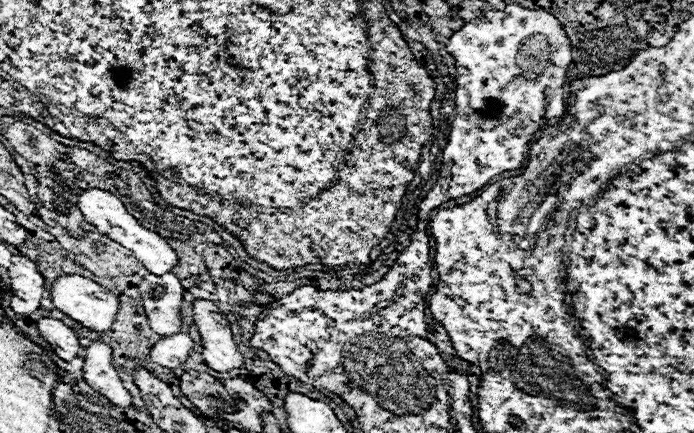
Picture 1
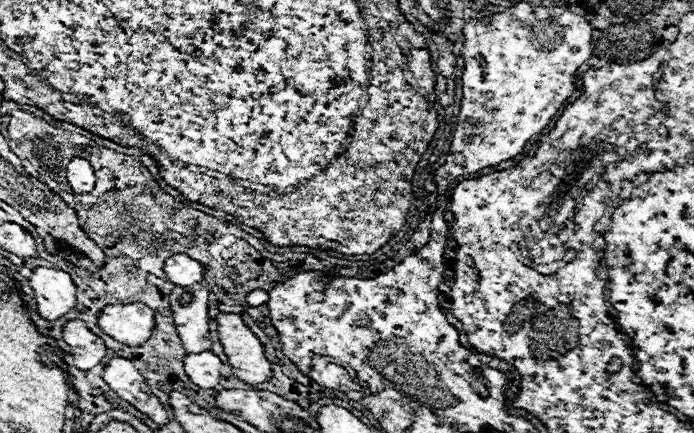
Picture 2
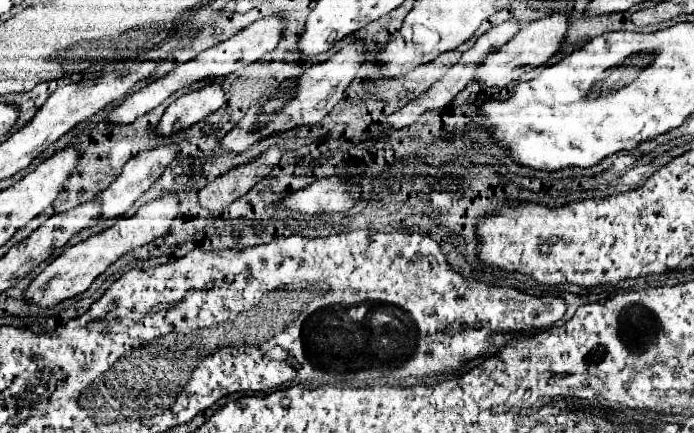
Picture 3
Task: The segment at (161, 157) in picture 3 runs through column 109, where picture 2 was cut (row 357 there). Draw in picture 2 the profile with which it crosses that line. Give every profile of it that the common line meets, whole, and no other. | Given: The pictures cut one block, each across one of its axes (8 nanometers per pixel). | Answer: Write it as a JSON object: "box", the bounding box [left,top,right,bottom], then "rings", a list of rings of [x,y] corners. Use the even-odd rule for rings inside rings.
{"box":[184,352,222,390],"rings":[[[200,352],[200,354],[188,354],[184,360],[184,372],[188,378],[206,390],[214,390],[222,376],[222,360],[214,352]]]}

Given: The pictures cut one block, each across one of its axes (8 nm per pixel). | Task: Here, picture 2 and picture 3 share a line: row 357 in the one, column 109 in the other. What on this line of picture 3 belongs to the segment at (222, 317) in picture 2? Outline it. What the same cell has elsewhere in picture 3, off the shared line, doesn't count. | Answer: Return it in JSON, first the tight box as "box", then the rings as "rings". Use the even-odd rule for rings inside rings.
{"box":[26,192,180,306],"rings":[[[170,192],[170,194],[162,196],[162,198],[156,198],[156,200],[140,206],[140,210],[134,216],[122,218],[116,226],[106,228],[100,234],[94,234],[84,242],[68,246],[56,260],[52,260],[44,268],[44,272],[40,272],[36,276],[36,280],[26,290],[26,298],[40,304],[40,306],[54,306],[54,304],[58,304],[58,302],[62,302],[66,298],[82,294],[84,290],[90,288],[94,278],[100,276],[122,254],[126,254],[132,248],[144,246],[144,244],[152,242],[158,236],[164,236],[168,232],[172,220],[178,214],[178,208],[180,208],[180,198],[178,198],[176,192]]]}

